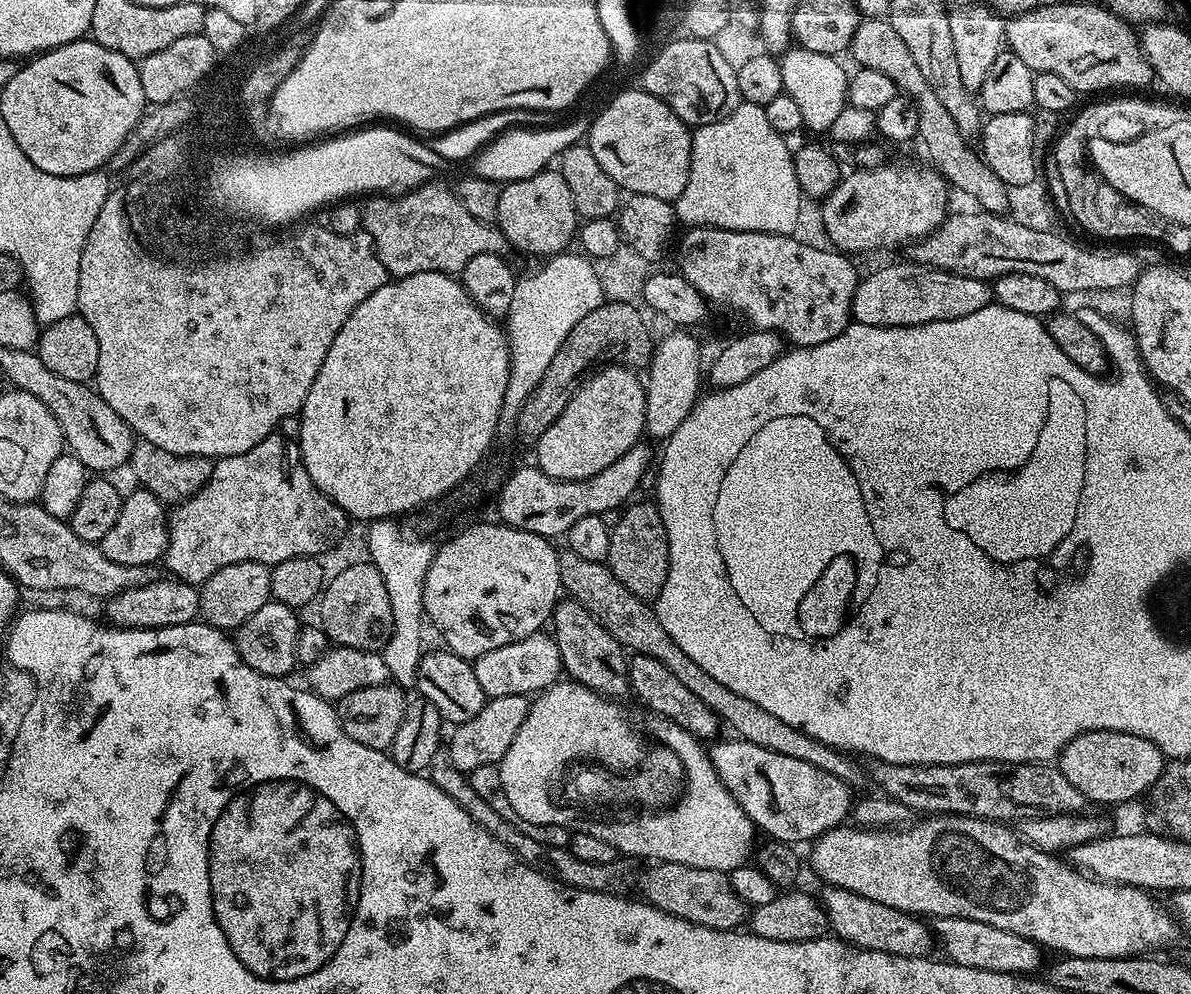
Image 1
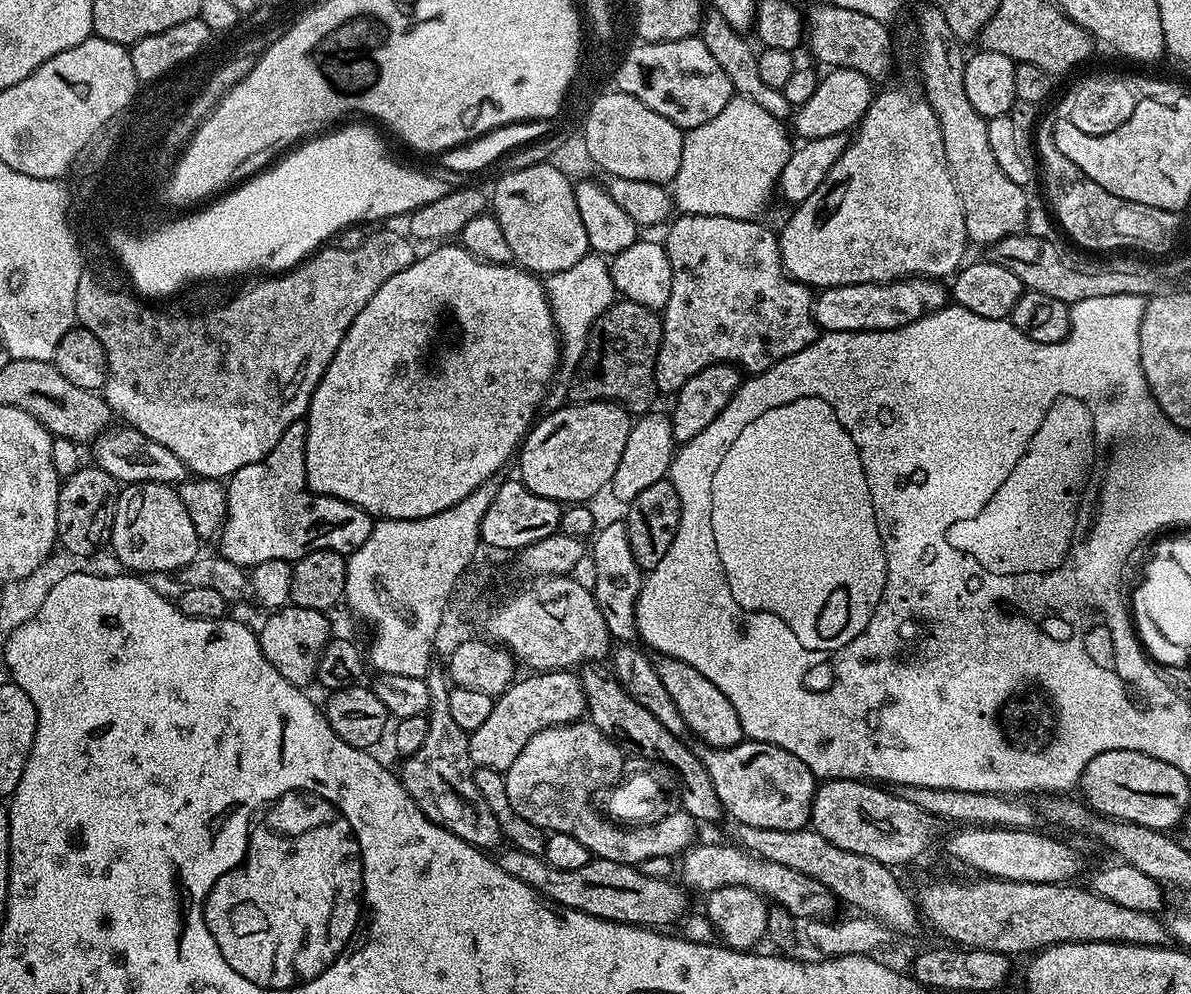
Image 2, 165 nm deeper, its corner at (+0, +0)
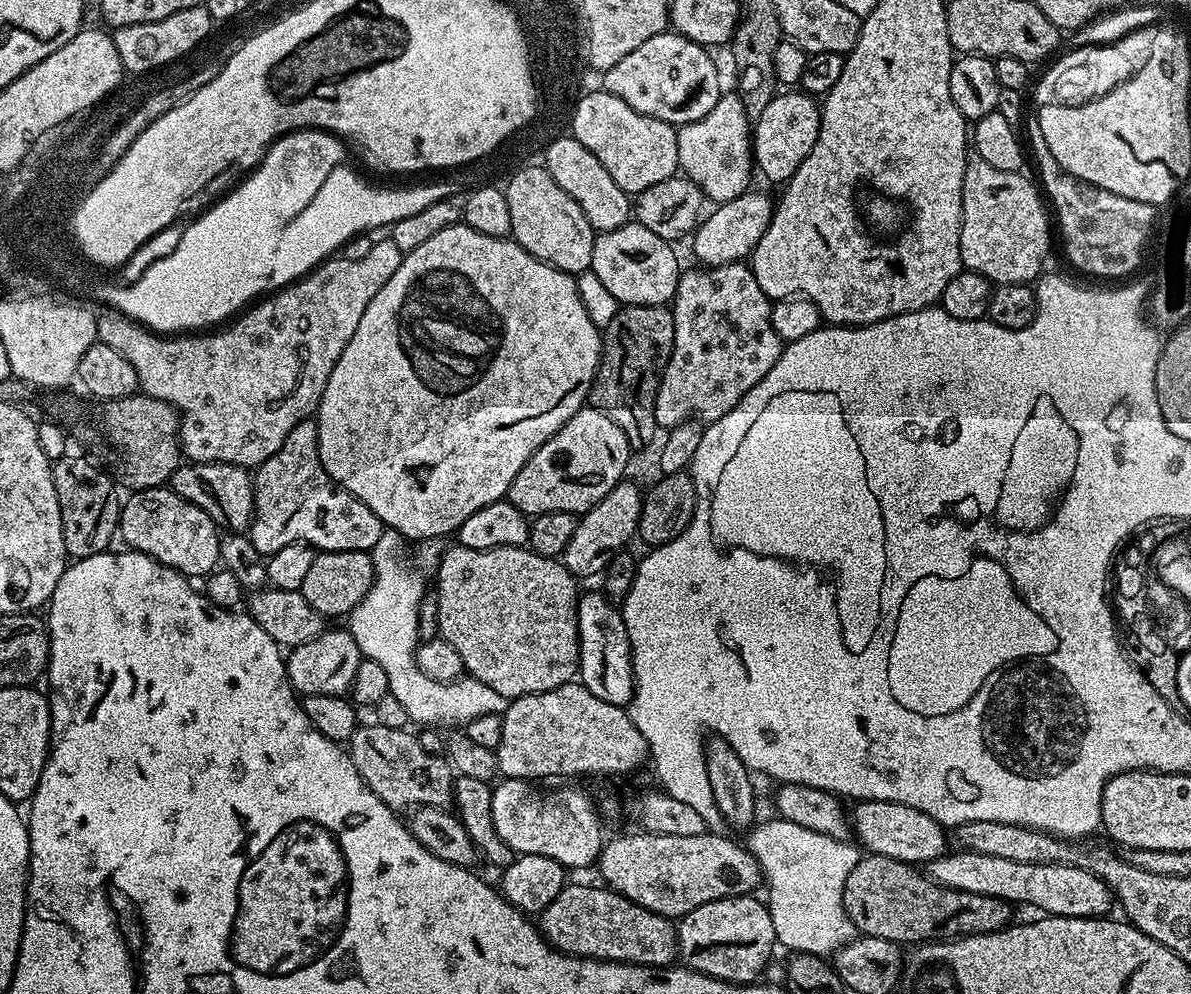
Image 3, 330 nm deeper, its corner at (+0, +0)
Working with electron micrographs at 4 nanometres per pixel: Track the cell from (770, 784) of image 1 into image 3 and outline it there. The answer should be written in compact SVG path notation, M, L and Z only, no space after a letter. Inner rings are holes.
M603 591L588 592L576 602L578 638L580 639L579 683L594 698L602 698L614 706L624 708L632 701L632 651L626 634L623 611Z

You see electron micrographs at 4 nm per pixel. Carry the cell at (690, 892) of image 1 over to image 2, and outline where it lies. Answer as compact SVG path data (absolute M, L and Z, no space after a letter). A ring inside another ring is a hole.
M511 846L505 847L500 854L498 863L502 870L506 870L506 874L510 874L510 878L526 882L535 892L564 910L585 912L619 924L641 926L668 926L664 924L672 924L675 920L676 924L683 921L690 912L690 892L683 883L675 879L663 880L660 876L651 876L644 872L648 870L634 864L590 858L586 866L581 866L579 870L558 870L550 866L543 856L528 856Z

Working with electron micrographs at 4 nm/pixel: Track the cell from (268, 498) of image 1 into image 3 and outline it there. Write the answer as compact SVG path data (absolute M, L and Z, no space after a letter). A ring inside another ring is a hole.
M315 419L298 422L282 446L252 476L252 523L246 535L254 550L267 558L282 546L310 544L322 552L367 552L386 531L383 522L326 474L318 454L318 430Z

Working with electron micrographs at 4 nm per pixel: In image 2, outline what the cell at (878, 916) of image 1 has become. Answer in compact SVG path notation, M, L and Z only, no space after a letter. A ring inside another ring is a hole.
M697 842L683 853L679 861L681 862L679 879L684 887L693 893L707 894L722 886L746 886L765 900L786 906L786 910L790 910L790 914L801 921L819 921L833 915L832 907L837 906L838 900L822 882L818 882L810 874L799 873L798 870L779 865L778 862L766 861L762 856L756 856L744 847L729 843Z

